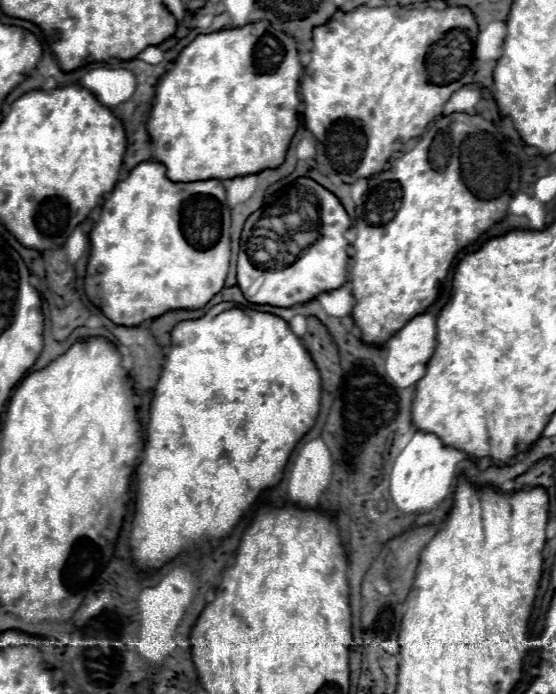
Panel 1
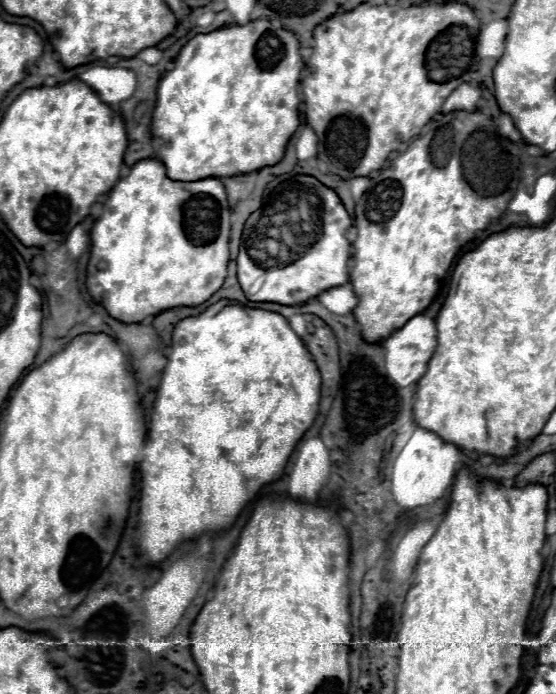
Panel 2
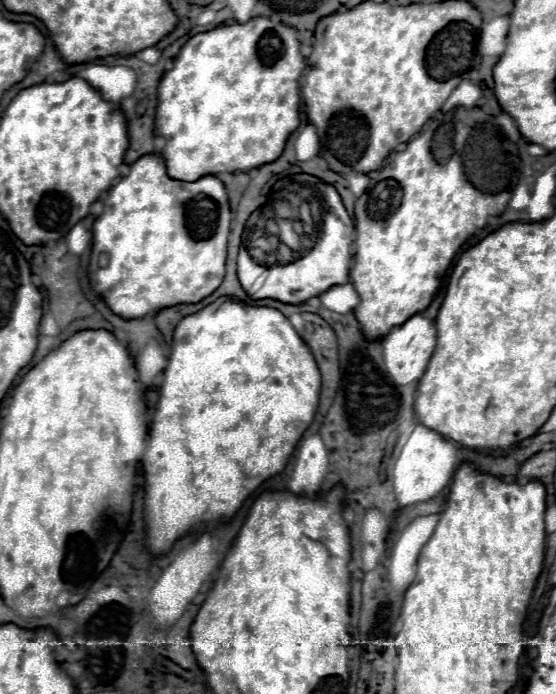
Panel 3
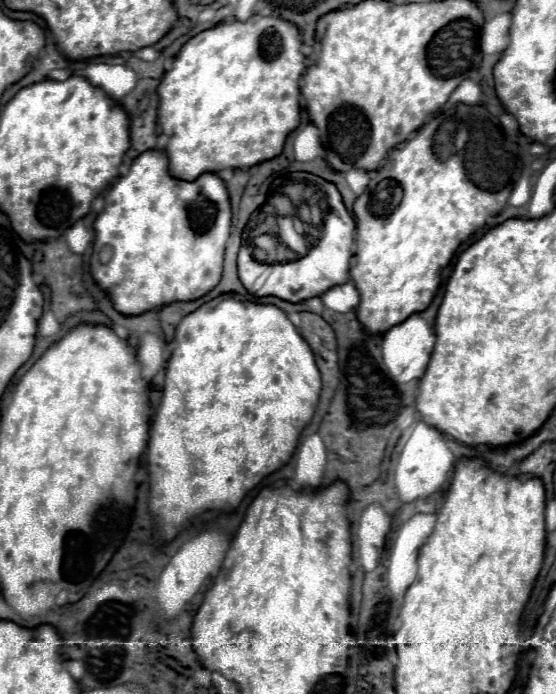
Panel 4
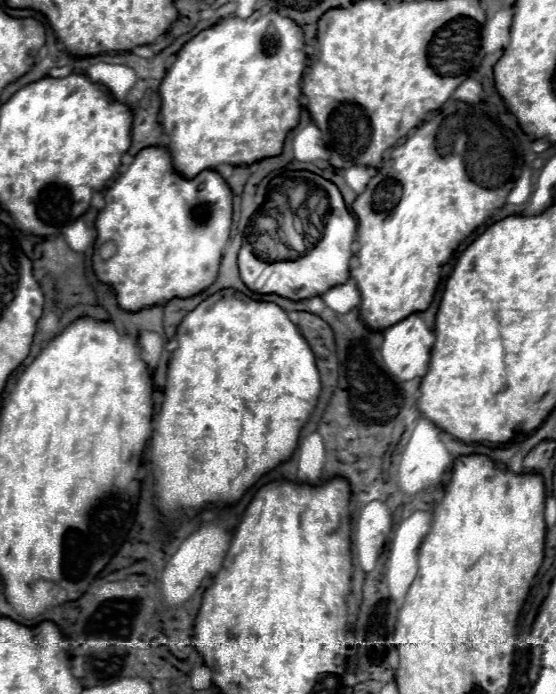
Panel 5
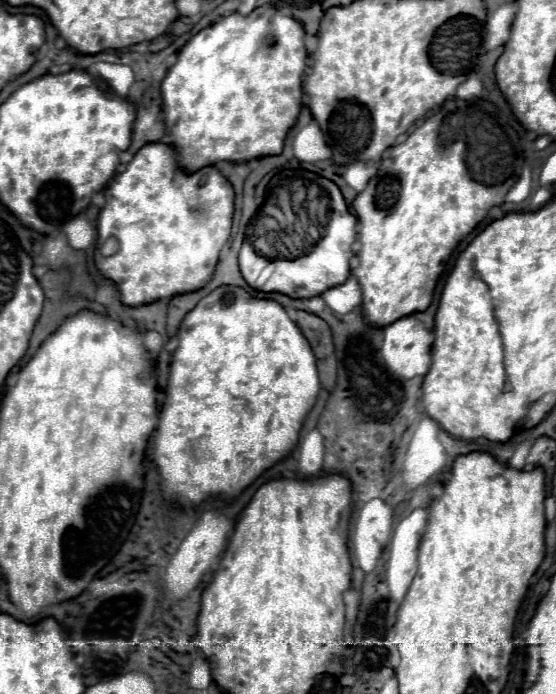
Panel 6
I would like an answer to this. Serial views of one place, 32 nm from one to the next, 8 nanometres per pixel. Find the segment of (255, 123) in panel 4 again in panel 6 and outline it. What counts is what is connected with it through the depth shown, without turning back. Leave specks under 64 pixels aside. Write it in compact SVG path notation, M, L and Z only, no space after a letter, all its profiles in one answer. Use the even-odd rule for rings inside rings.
M256 8L250 16L240 16L236 12L222 16L190 38L160 84L162 116L166 132L172 136L172 146L178 152L180 168L198 172L218 162L248 162L264 156L278 156L302 108L300 98L306 58L302 24L290 16L282 16L274 8Z

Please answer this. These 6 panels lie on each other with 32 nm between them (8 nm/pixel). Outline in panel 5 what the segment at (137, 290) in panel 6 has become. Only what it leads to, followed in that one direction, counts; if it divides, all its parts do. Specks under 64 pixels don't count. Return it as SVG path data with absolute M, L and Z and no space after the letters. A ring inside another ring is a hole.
M144 148L134 156L126 174L120 174L108 186L104 200L106 206L100 210L94 222L96 242L92 268L98 280L114 290L116 302L122 310L138 312L174 298L198 296L216 282L222 250L230 238L232 226L232 192L216 170L204 170L196 178L186 180L172 170L172 158L166 148ZM108 240L116 244L116 254L108 260L102 260L98 248Z

